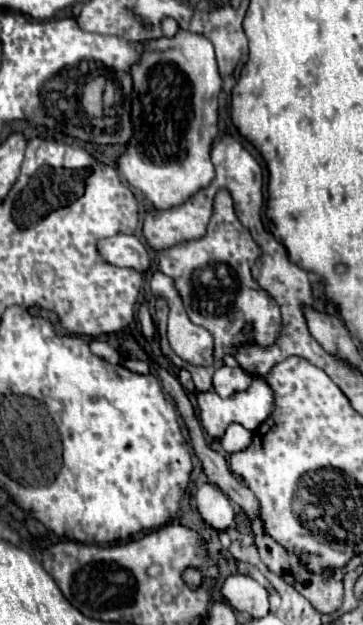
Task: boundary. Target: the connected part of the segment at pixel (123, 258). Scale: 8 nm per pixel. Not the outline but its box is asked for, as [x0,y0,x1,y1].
[98,235,150,271]

